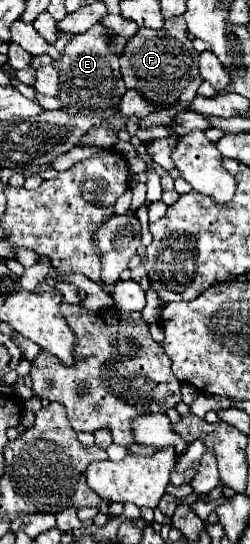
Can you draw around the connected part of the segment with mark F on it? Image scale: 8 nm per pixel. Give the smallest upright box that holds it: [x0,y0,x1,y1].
[119,17,199,105]

